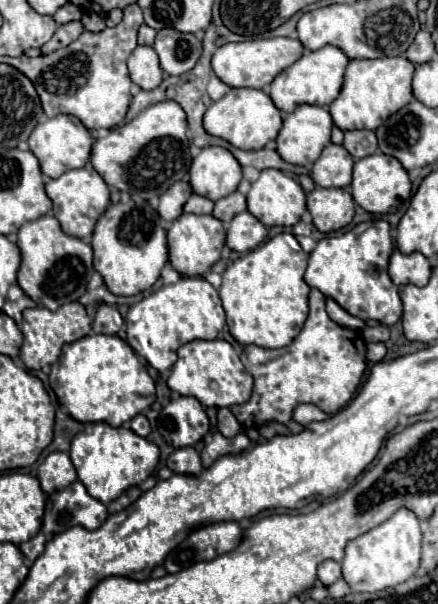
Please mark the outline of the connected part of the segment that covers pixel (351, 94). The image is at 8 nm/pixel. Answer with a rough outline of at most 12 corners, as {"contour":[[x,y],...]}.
{"contour":[[401,56],[351,60],[329,106],[337,128],[375,130],[413,98]]}

